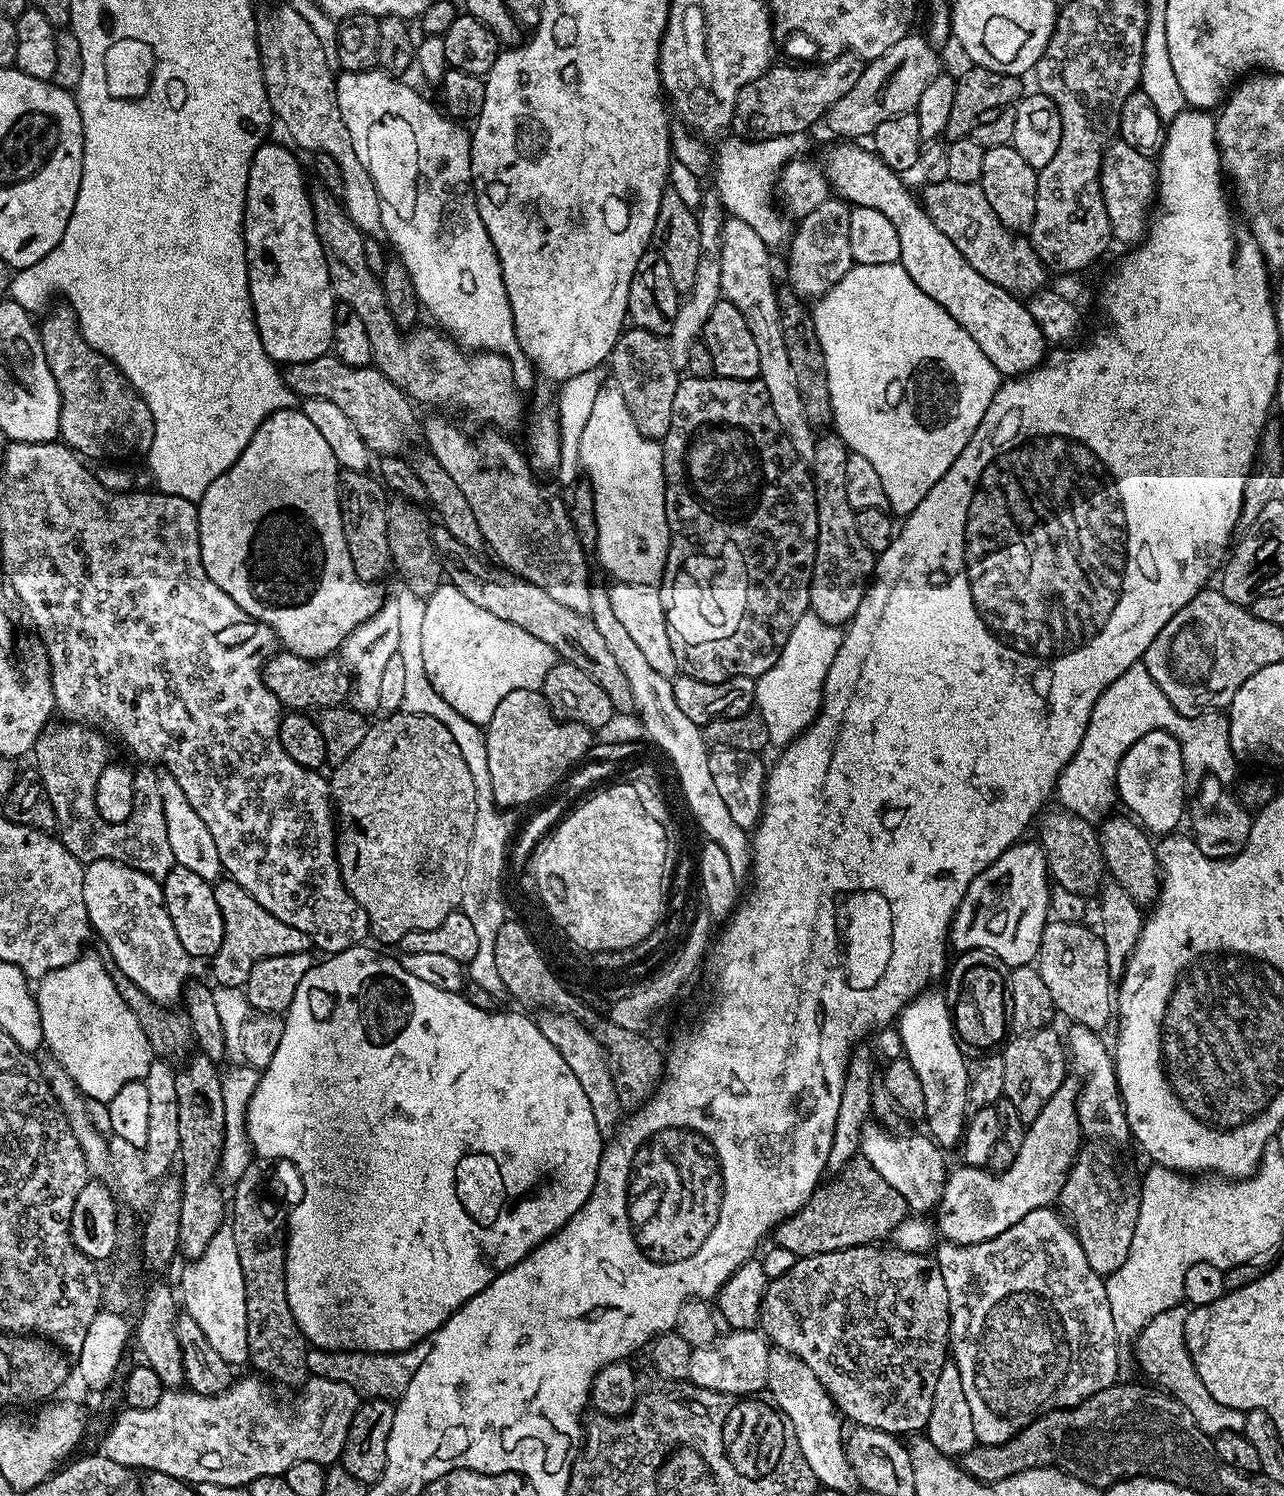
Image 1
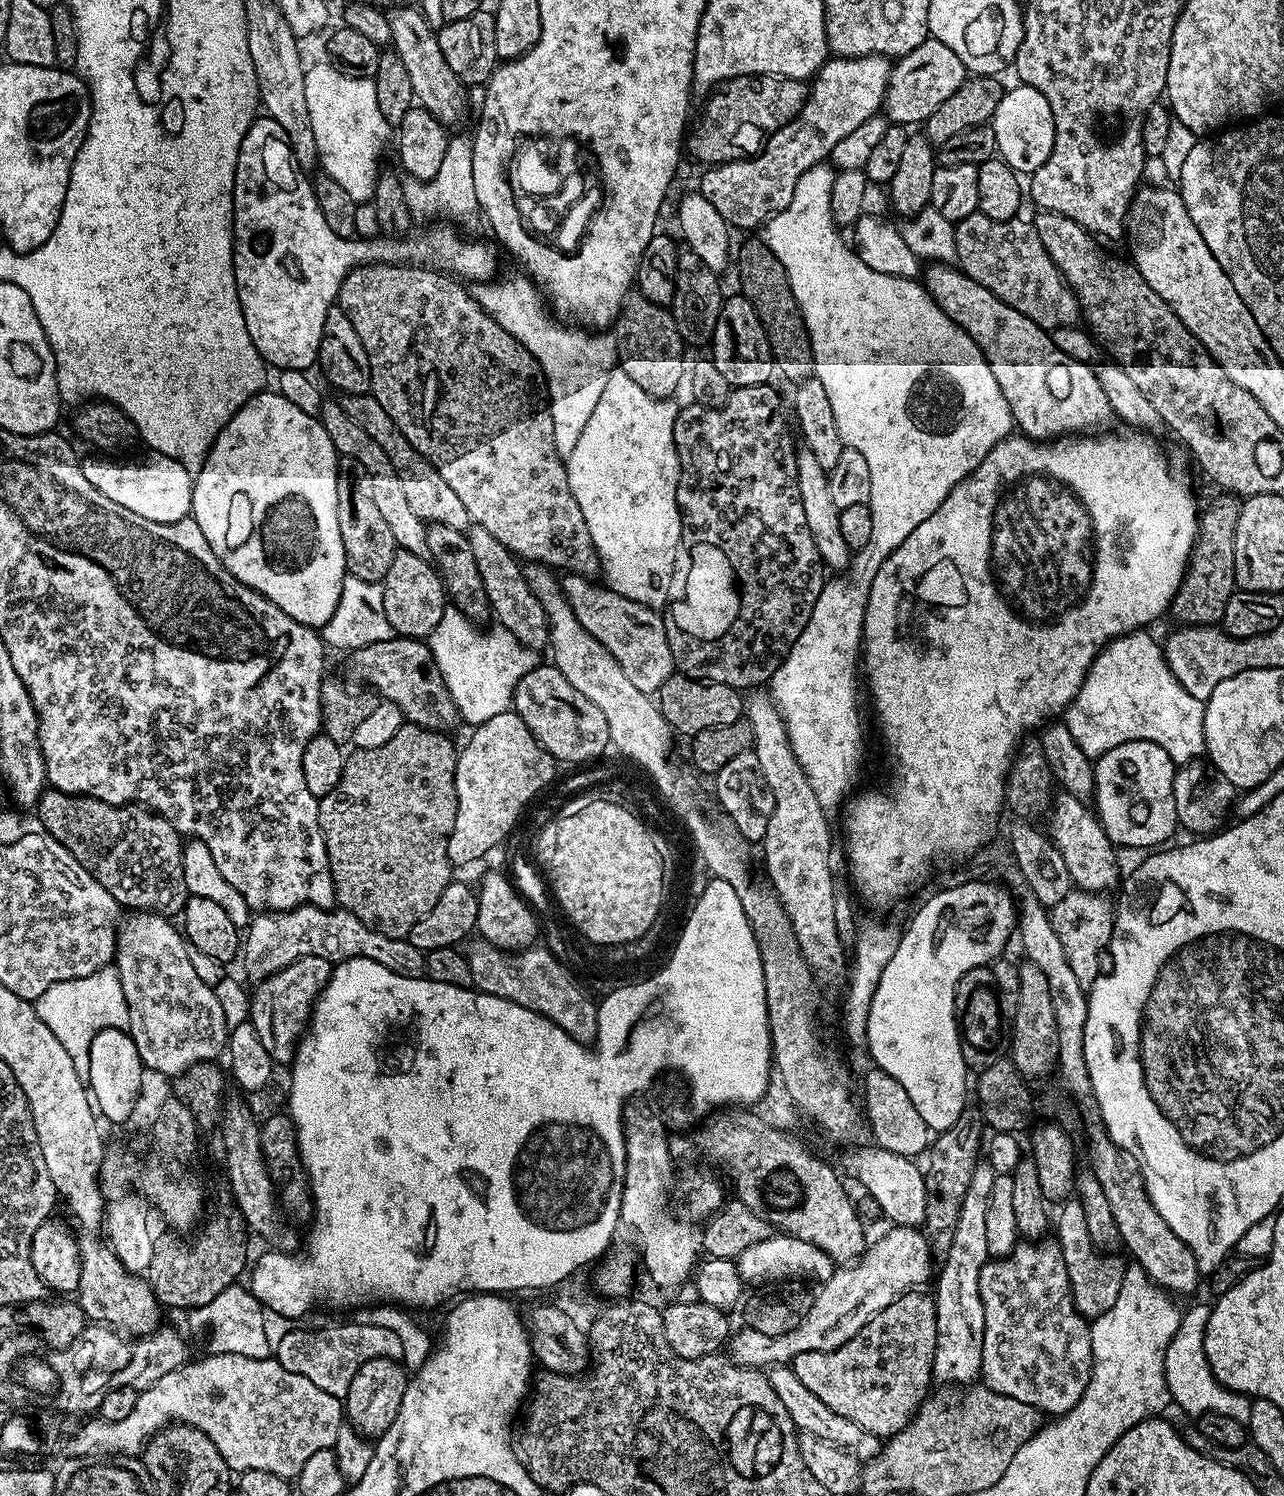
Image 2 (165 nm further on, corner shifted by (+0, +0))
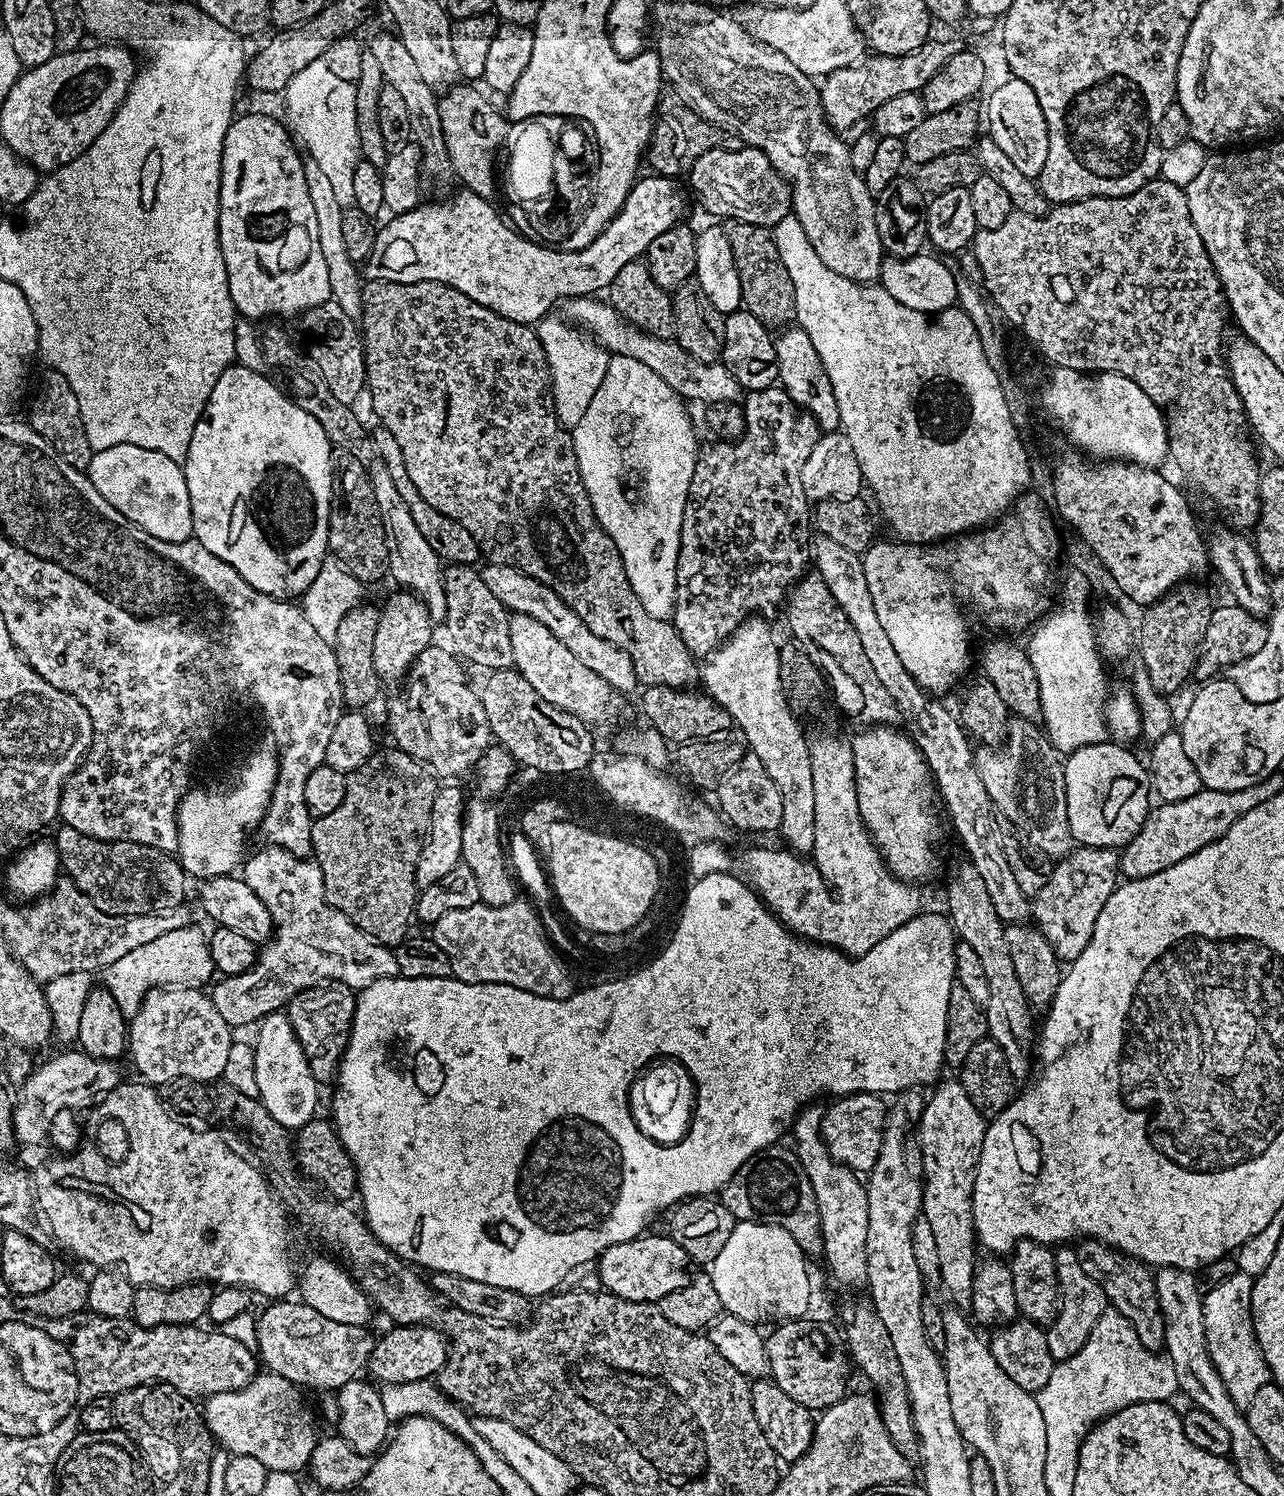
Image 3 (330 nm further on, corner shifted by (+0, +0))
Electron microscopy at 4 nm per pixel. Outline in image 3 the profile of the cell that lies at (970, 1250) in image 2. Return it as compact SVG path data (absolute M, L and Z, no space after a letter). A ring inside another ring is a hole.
M941 1079L931 1089L932 1097L924 1108L924 1113L918 1116L918 1147L920 1158L924 1161L924 1207L922 1218L930 1222L930 1231L938 1241L938 1266L940 1267L940 1282L943 1291L948 1291L951 1303L964 1306L972 1299L972 1280L976 1277L978 1259L978 1241L972 1230L972 1195L974 1194L974 1178L978 1158L982 1154L984 1141L985 1117L975 1109L970 1097L960 1085L959 1079Z

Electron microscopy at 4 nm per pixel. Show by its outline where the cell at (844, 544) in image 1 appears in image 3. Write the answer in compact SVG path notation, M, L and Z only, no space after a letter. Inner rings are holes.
M789 326L775 337L778 354L778 381L790 398L800 408L806 409L818 422L821 433L834 432L840 428L838 414L838 398L834 398L834 386L830 382L830 374L826 374L826 366L822 366L822 358L818 358L818 350L814 350L814 342L810 342L810 334L799 326Z

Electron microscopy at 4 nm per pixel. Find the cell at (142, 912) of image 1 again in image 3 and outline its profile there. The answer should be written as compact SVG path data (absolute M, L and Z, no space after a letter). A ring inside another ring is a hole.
M183 986L152 988L128 1025L128 1056L145 1083L159 1086L186 1077L208 1084L223 1077L234 1032L205 991Z

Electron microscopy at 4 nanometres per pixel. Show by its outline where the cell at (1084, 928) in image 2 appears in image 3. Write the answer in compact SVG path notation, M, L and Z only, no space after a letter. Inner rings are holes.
M1077 847L1067 856L1057 859L1052 873L1047 873L1042 890L1031 897L1032 920L1035 927L1050 942L1061 962L1071 962L1086 950L1094 934L1094 922L1106 906L1106 898L1116 889L1120 871L1120 853L1115 848Z

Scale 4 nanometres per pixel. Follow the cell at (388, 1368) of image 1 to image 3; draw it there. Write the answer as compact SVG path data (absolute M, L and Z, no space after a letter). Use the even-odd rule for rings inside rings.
M281 1299L270 1304L270 1308L258 1316L257 1349L263 1367L269 1372L276 1372L282 1378L294 1382L297 1386L308 1388L331 1388L337 1390L344 1383L357 1379L367 1369L368 1359L372 1353L374 1336L362 1325L347 1325L332 1322L301 1302L290 1304L289 1299Z

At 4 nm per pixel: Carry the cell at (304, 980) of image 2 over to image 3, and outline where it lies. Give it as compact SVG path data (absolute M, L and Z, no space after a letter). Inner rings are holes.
M333 980L299 993L287 1006L287 1018L306 1054L317 1085L331 1085L339 1073L340 1059L344 1057L348 1035L352 1029L356 998L357 993L353 988Z

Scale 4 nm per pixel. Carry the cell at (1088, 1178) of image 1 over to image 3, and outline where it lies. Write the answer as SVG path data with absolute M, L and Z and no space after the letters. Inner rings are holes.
M1060 1246L1055 1249L1056 1265L1058 1266L1058 1286L1060 1287L1060 1311L1047 1329L1048 1345L1053 1361L1068 1360L1090 1338L1090 1330L1098 1323L1098 1318L1109 1308L1109 1302L1104 1293L1104 1285L1099 1279L1093 1278L1082 1270L1082 1262L1078 1262L1076 1248Z

